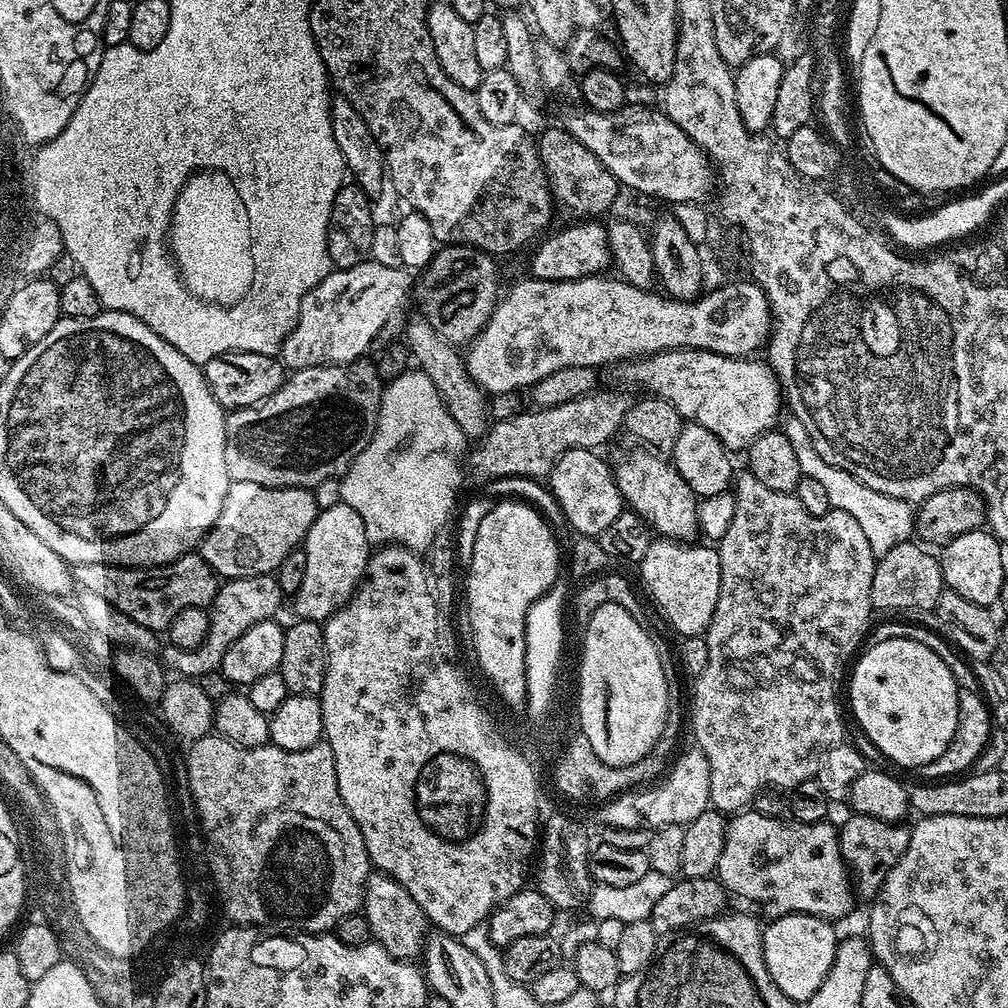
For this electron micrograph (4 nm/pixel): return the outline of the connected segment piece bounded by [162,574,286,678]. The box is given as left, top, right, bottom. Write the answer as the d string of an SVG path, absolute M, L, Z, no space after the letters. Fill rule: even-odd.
M275 575L237 576L223 581L214 598L209 611L210 630L206 638L192 652L184 652L180 648L165 647L162 660L169 669L176 671L180 678L197 678L219 669L222 658L226 658L226 650L250 630L250 626L258 626L258 622L273 619L280 608L280 603L286 600L286 594L278 586ZM172 667L172 668L171 668Z

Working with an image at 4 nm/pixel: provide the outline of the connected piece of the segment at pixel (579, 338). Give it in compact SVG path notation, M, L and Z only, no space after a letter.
M588 276L585 279L576 280L537 280L535 278L527 278L518 283L506 296L497 303L495 311L492 312L491 320L475 340L469 345L465 355L465 364L471 378L477 385L484 389L487 393L498 394L504 392L519 391L520 388L530 388L540 379L562 370L566 367L574 366L593 366L595 368L602 367L602 364L610 364L616 360L624 360L626 358L644 358L649 355L655 355L657 352L672 351L680 348L696 348L700 351L708 351L708 340L712 340L712 297L709 293L705 293L702 297L691 301L683 302L674 300L661 293L654 294L655 291L638 288L632 284L628 284L623 279L610 278L611 276Z

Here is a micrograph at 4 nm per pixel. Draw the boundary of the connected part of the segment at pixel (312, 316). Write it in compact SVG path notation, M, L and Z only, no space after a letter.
M371 258L353 268L337 268L329 272L322 282L318 282L318 286L309 290L306 298L302 298L296 324L278 353L285 369L313 368L357 360L368 354L372 343L384 331L403 329L409 319L408 299L414 296L411 275L413 273L407 267L382 266L375 264Z

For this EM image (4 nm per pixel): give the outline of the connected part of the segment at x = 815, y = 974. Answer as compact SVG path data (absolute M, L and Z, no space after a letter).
M803 912L780 914L763 925L763 946L766 970L770 978L786 994L786 998L797 1002L807 1002L822 986L832 965L838 935L827 919L806 916Z

